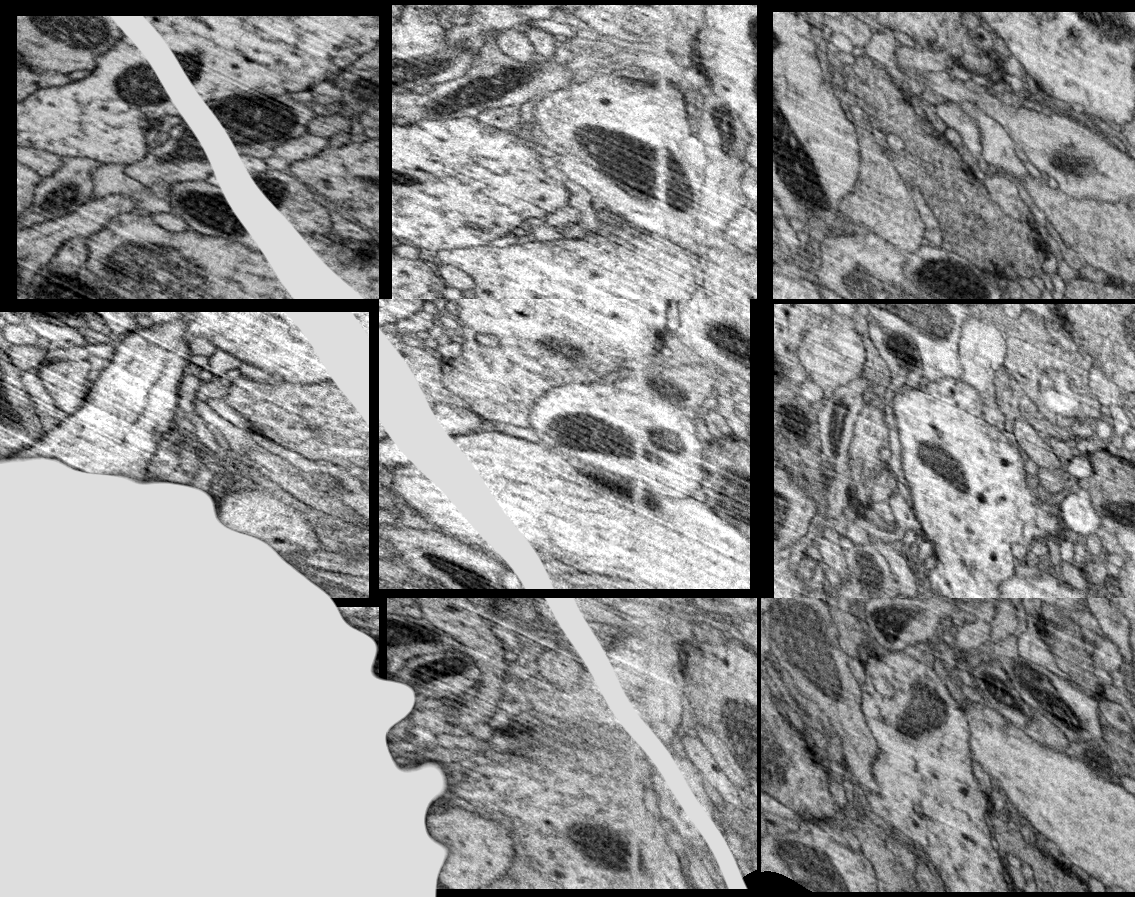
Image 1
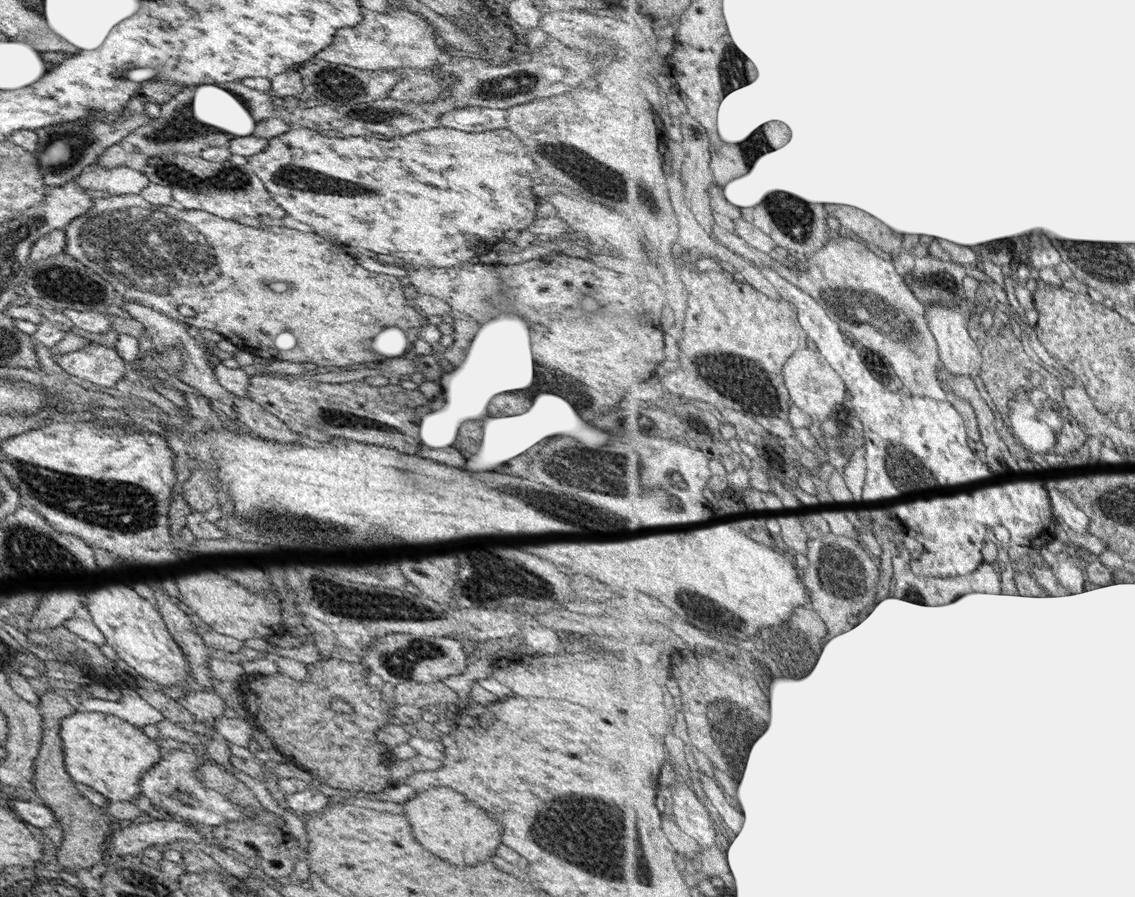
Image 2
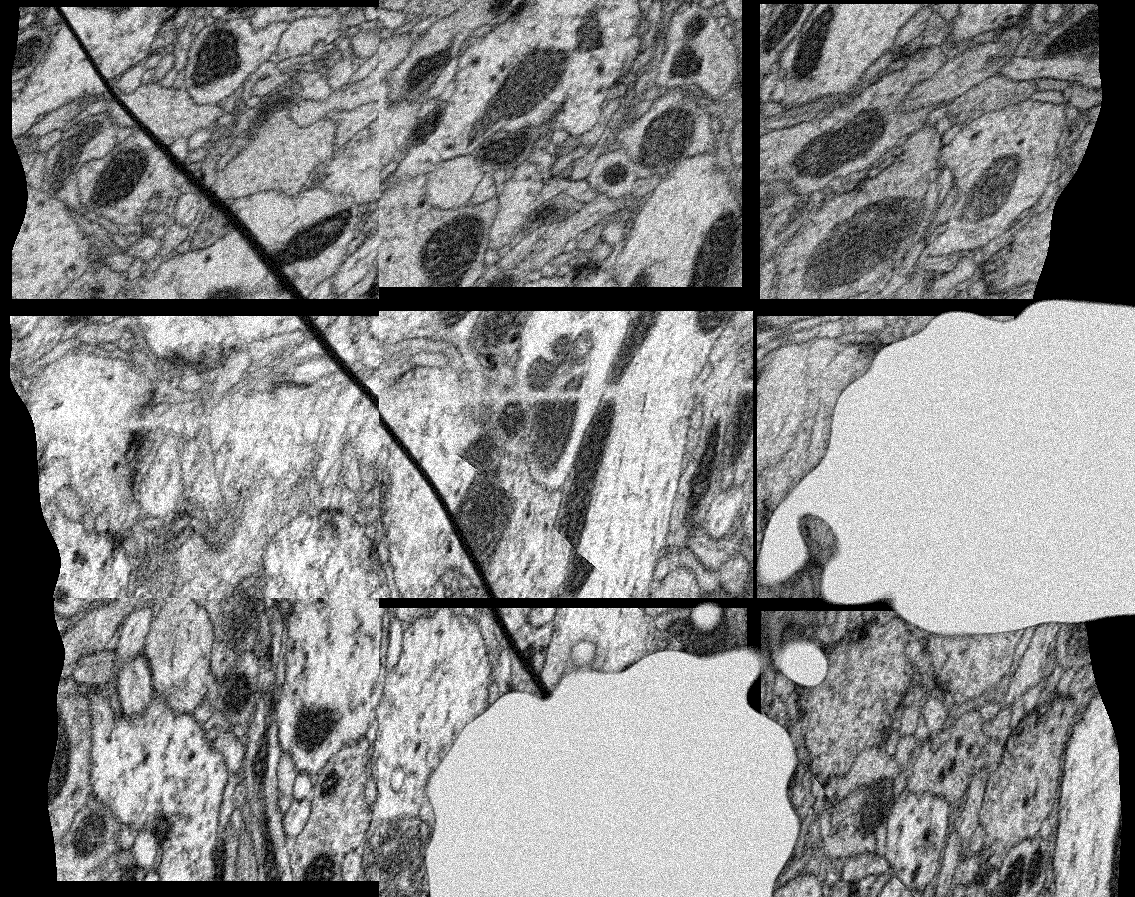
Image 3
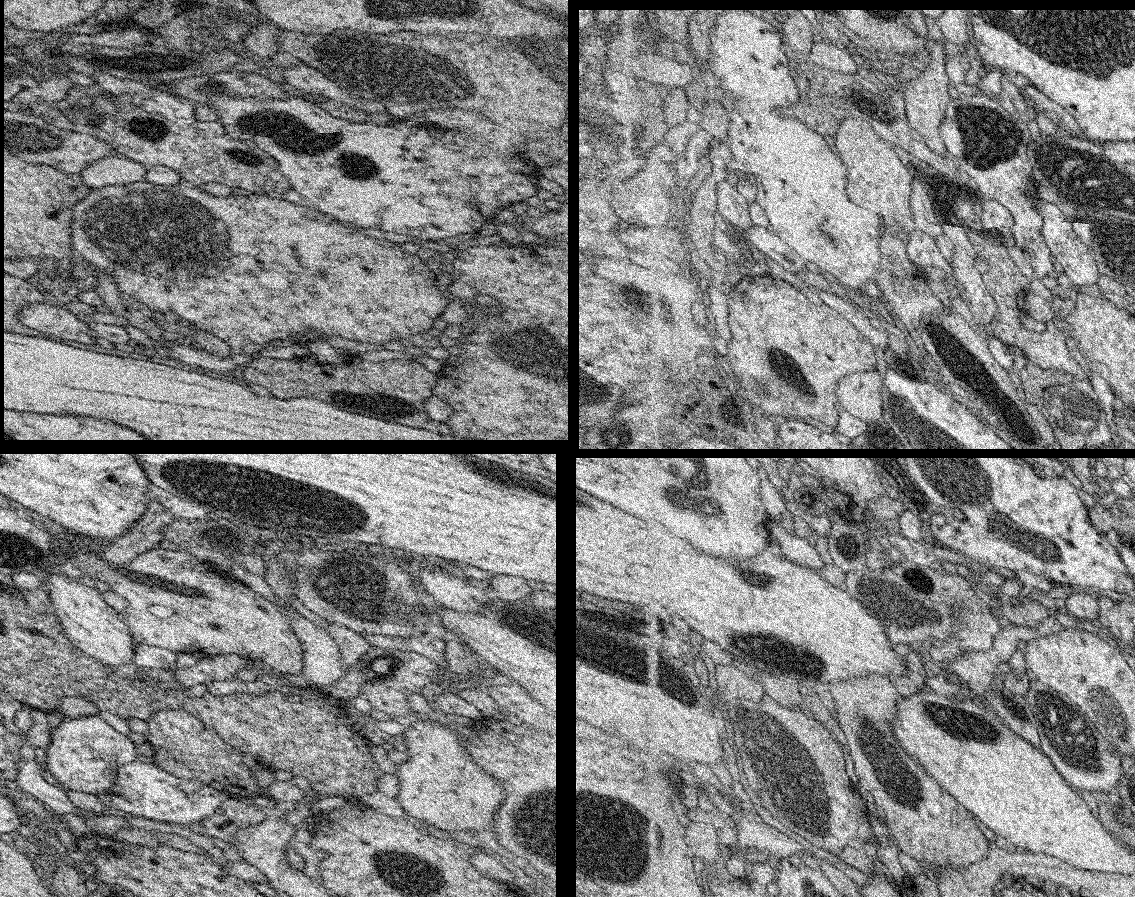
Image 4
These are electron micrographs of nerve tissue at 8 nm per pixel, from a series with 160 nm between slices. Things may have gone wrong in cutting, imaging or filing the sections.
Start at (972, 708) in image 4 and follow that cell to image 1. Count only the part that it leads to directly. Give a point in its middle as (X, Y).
(1101, 827)

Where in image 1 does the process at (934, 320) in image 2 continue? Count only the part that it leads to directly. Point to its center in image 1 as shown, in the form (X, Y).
(983, 352)

